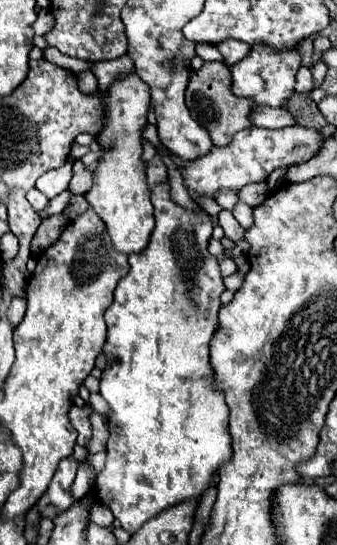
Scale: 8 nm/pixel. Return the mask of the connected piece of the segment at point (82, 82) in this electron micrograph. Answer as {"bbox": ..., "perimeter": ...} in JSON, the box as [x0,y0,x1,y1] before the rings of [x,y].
{"bbox":[77,70,97,94],"perimeter":[[[85,70],[85,72],[79,72],[77,74],[77,80],[79,80],[79,92],[81,94],[97,94],[97,78],[93,76],[91,70]]]}

